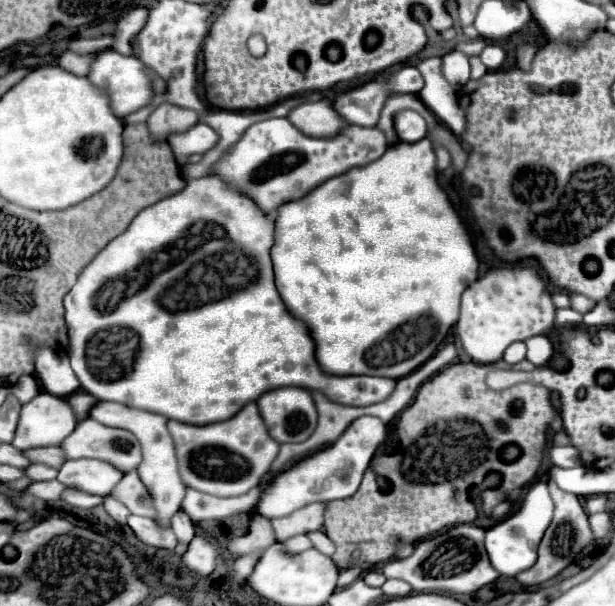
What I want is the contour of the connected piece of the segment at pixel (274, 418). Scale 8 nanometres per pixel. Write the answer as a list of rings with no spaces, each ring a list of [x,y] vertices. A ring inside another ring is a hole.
[[[284,386],[284,388],[276,388],[270,390],[266,394],[262,394],[256,400],[258,408],[260,408],[260,416],[268,428],[268,434],[284,444],[284,442],[304,442],[316,428],[316,406],[312,404],[312,396],[310,392],[306,392],[304,388],[296,388],[296,386]]]

